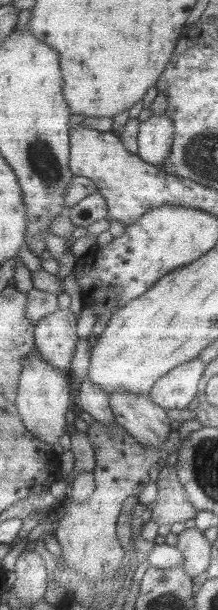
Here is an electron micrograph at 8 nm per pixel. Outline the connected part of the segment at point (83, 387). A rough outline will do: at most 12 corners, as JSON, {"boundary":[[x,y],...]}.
{"boundary":[[86,380],[79,383],[73,408],[96,422],[114,422],[108,398]]}

